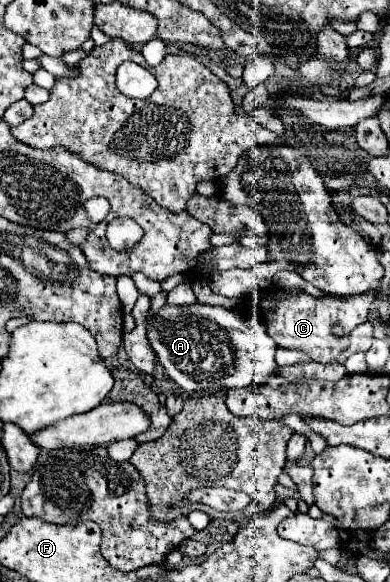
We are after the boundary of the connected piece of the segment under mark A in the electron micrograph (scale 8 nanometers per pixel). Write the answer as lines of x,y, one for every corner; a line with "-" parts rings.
164,305
156,317
148,319
148,339
170,379
188,393
252,387
252,383
266,383
278,371
274,361
278,347
272,345
266,329
256,319
224,307

